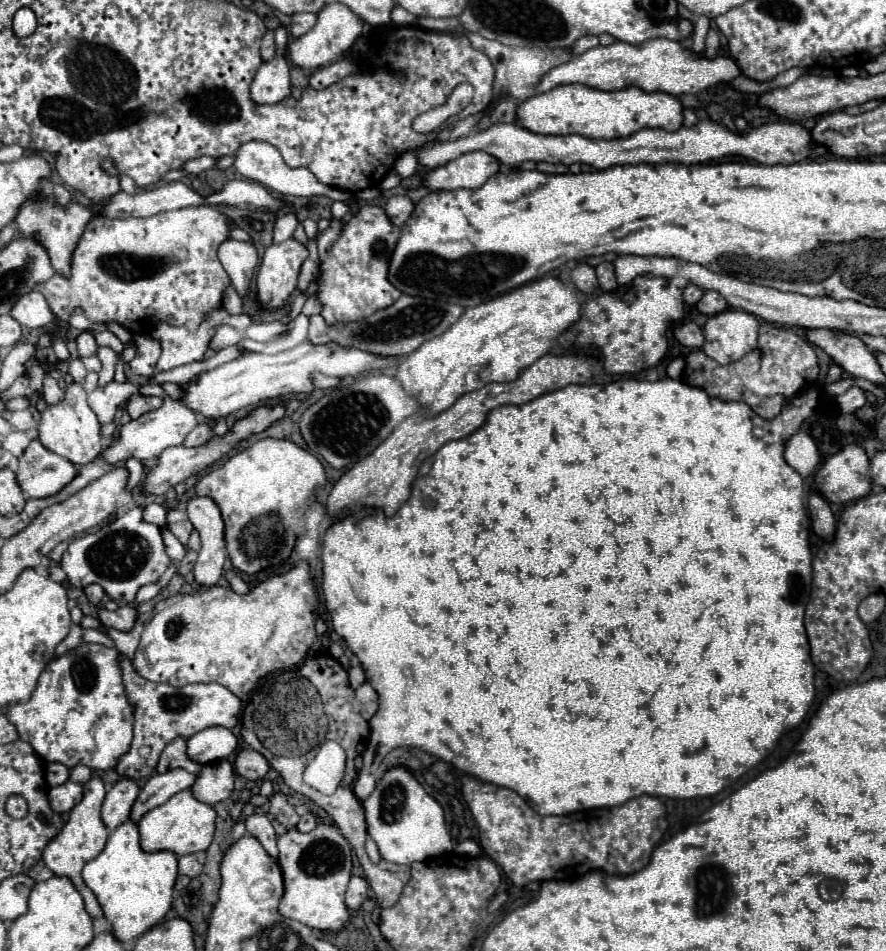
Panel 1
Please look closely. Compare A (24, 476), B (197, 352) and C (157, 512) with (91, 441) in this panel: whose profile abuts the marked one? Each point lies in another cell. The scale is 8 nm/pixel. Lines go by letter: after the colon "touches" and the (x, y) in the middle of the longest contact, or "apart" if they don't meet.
A: touches (57, 453)
B: apart
C: apart

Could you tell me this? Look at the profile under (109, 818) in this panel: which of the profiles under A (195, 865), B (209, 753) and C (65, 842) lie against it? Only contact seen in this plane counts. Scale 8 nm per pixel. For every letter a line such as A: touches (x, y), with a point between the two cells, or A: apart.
A: apart
B: apart
C: touches (101, 815)

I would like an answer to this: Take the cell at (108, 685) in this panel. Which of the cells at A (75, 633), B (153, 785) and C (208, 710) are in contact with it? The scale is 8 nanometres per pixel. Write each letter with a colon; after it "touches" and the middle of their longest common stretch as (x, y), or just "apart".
A: touches (69, 649)
B: apart
C: touches (132, 724)

